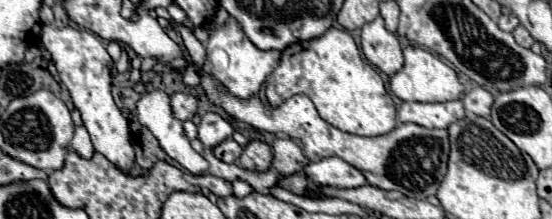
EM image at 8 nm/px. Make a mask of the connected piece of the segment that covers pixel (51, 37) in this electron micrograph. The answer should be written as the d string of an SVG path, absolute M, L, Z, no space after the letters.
M43 26L41 42L51 52L59 78L67 86L75 108L81 112L83 126L89 130L93 148L101 152L115 166L121 166L121 170L129 172L135 164L135 152L131 144L129 122L121 114L121 110L117 108L111 96L111 68L115 66L115 62L107 54L103 40L83 28Z

